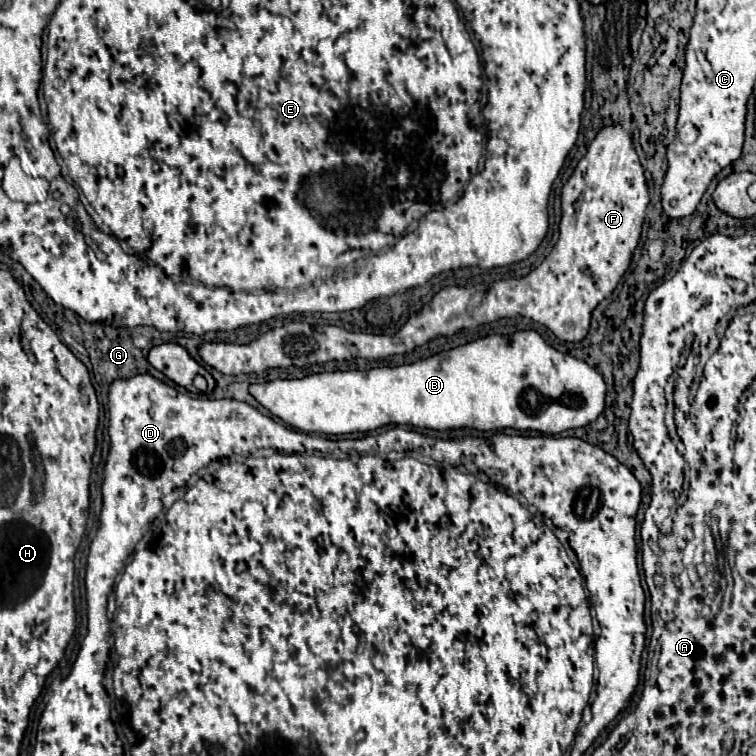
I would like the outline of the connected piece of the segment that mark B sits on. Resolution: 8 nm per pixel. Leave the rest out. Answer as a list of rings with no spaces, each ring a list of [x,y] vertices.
[[[515,332],[513,338],[487,336],[465,346],[441,352],[433,358],[419,360],[409,366],[373,368],[369,372],[321,372],[299,380],[273,380],[267,384],[253,384],[251,394],[271,414],[299,432],[315,432],[327,436],[345,436],[353,432],[371,432],[387,424],[413,426],[429,430],[535,430],[543,434],[561,434],[565,430],[581,428],[597,420],[605,410],[605,382],[601,374],[587,362],[561,354],[551,348],[537,332]]]

